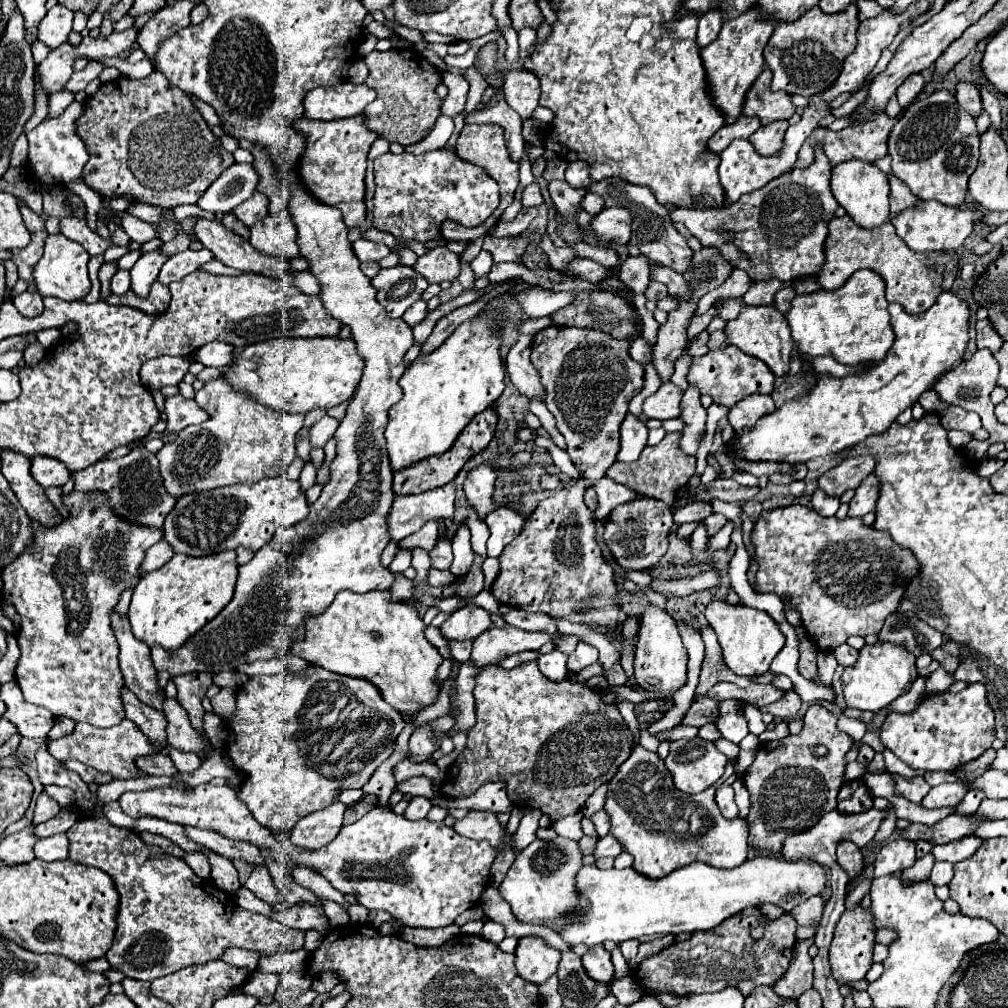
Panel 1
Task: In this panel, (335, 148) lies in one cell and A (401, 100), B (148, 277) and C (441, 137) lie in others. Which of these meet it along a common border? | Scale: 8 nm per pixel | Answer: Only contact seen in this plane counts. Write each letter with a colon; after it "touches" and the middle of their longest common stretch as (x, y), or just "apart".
A: touches (368, 125)
B: apart
C: apart

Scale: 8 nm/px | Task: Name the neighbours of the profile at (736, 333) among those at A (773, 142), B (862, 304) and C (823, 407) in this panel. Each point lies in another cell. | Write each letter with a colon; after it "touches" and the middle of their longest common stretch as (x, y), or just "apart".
A: apart
B: touches (790, 331)
C: apart

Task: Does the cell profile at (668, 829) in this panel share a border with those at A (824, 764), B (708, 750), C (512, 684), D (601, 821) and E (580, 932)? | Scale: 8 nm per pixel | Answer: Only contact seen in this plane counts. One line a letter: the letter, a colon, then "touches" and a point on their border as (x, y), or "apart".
A: touches (748, 832)
B: touches (676, 787)
C: touches (621, 764)
D: touches (608, 818)
E: touches (683, 866)

